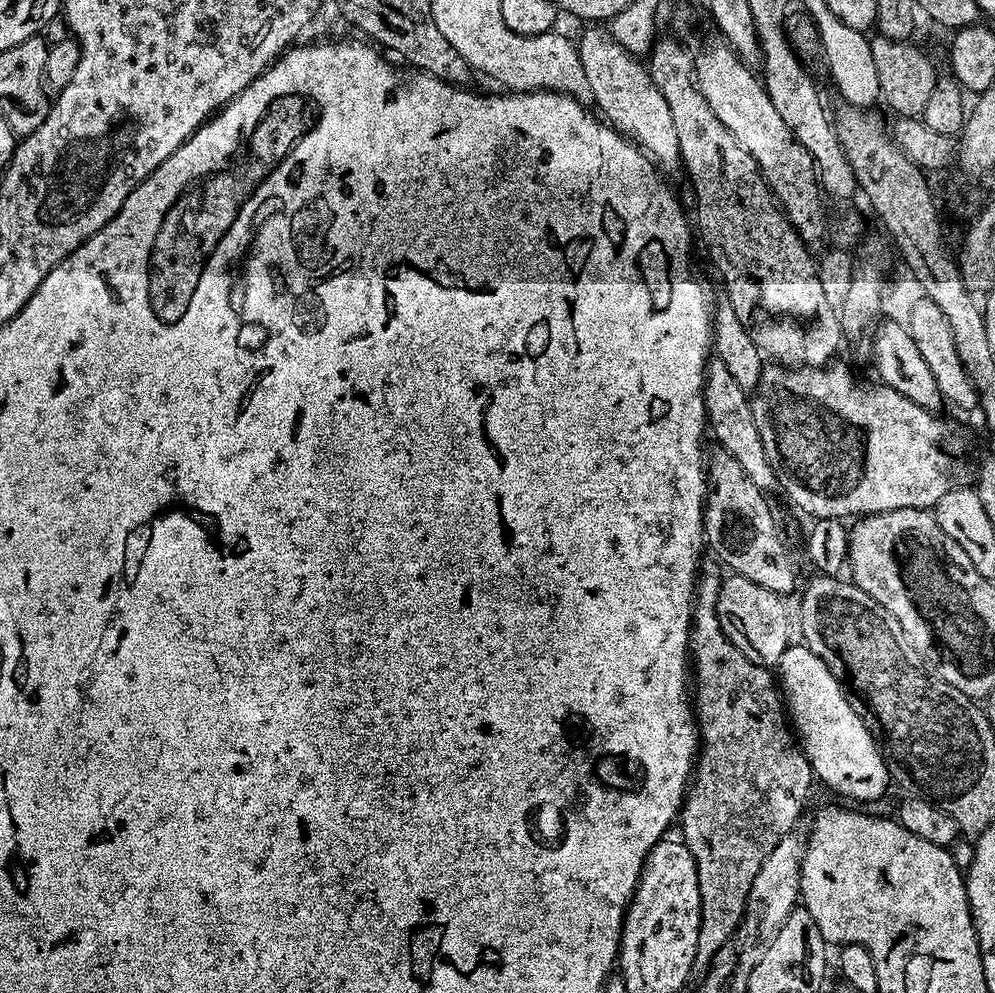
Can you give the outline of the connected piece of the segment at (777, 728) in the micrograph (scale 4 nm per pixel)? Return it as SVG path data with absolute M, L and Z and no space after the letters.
M705 559L698 569L698 583L694 593L694 603L692 606L692 630L688 641L688 651L690 653L690 672L694 677L694 715L696 717L696 727L698 729L698 755L694 761L694 775L689 783L687 793L684 798L684 807L680 809L678 817L678 828L684 831L682 843L694 854L696 865L698 866L698 890L700 891L700 929L698 930L698 946L696 947L696 963L700 966L707 966L712 960L725 951L724 948L737 935L740 919L744 917L746 910L746 898L750 894L750 886L754 886L754 878L758 875L758 870L762 870L762 862L766 862L766 854L782 842L786 833L793 831L800 820L800 815L804 812L804 803L808 800L808 791L814 785L812 768L808 764L808 759L804 756L804 750L800 747L797 737L790 734L790 724L786 719L786 708L782 703L781 693L778 691L777 681L769 669L758 666L726 638L722 626L718 622L718 594L722 583L722 568L715 559Z

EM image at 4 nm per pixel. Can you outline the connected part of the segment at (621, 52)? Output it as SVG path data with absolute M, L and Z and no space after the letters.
M588 26L579 33L578 47L582 58L582 70L586 70L586 79L590 81L590 90L594 90L594 105L599 115L622 136L627 136L637 148L643 150L653 164L664 168L681 167L678 150L678 133L674 131L674 121L670 115L670 106L662 98L662 90L654 86L647 67L631 52L626 51L618 41L600 26Z

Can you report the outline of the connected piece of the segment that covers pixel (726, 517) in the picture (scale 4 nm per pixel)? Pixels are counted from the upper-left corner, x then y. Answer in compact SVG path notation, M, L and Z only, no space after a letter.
M722 447L715 449L716 453L706 460L706 495L704 498L704 534L709 549L713 548L715 559L725 569L731 570L742 578L750 578L750 582L758 582L758 586L766 586L766 590L781 594L795 593L796 583L800 580L800 572L796 569L796 560L776 525L776 516L768 505L765 489L754 486L750 478L746 478L746 470L734 462L732 455Z

